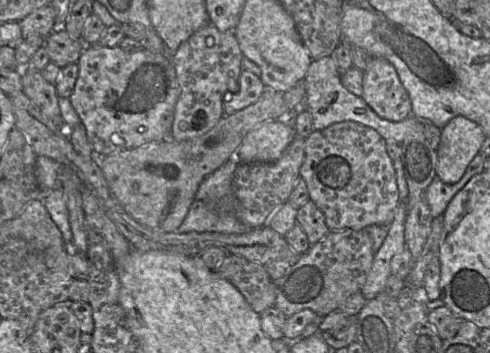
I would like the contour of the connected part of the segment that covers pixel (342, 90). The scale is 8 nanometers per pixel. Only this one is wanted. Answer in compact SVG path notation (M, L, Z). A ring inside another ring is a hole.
M334 56L313 60L305 75L304 85L306 89L305 105L311 113L314 131L323 130L335 123L353 121L376 130L386 142L400 144L410 128L417 123L417 120L420 120L413 115L399 122L379 117L361 96L354 95L343 86L341 83L341 71Z

